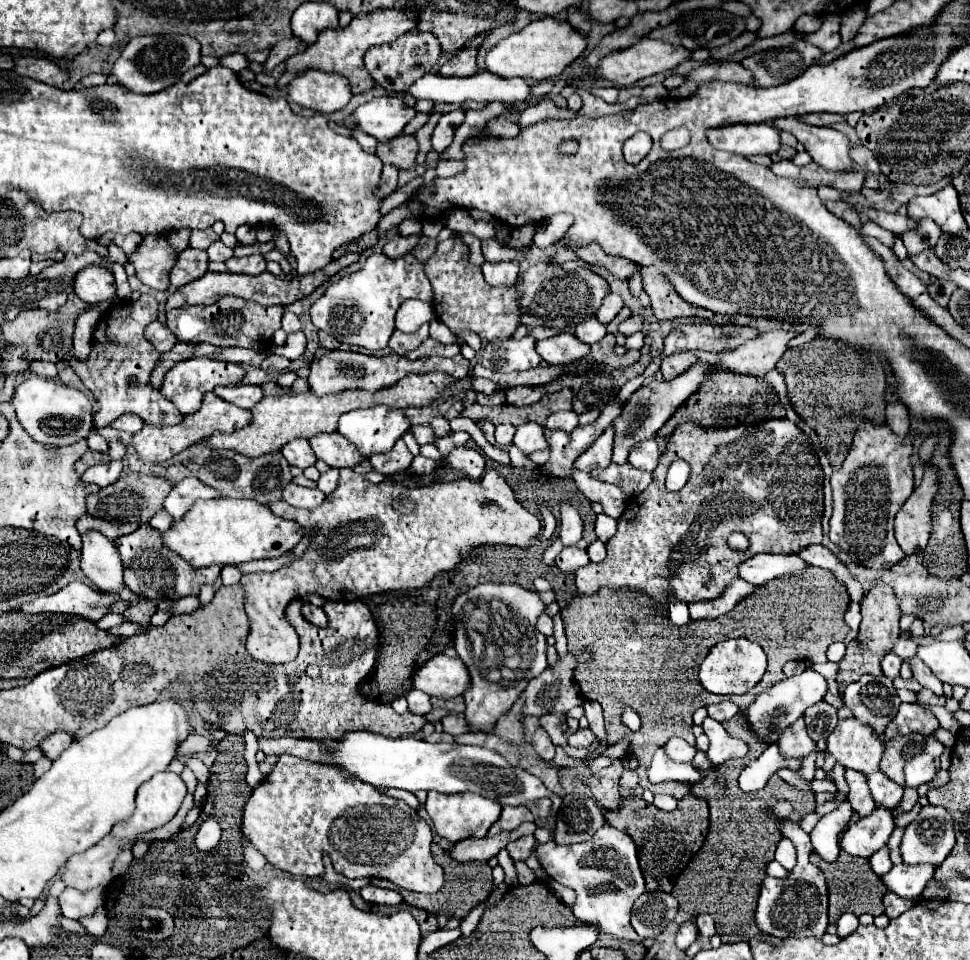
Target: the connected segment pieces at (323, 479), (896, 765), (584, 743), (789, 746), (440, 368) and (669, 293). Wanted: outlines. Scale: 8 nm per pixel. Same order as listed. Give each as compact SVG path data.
M328 470L326 474L320 476L318 480L318 488L328 496L330 492L334 492L338 486L338 470Z
M908 734L908 736L898 736L894 740L886 740L886 752L882 756L880 770L890 780L904 786L904 772L902 772L904 764L914 754L924 750L924 742L926 742L926 736L922 736L922 734Z
M578 730L576 734L568 736L568 744L574 748L590 748L590 744L596 740L592 730Z
M798 718L794 726L786 728L786 732L782 732L782 736L778 740L778 748L784 758L796 758L796 760L802 760L808 754L818 750L814 740L810 740L810 736L806 732L804 718Z
M318 348L316 356L310 364L310 390L316 392L318 396L324 394L334 394L334 392L344 392L350 388L364 388L368 392L376 392L382 388L388 388L402 380L408 374L426 374L426 372L444 372L444 374L454 374L456 378L466 378L470 370L468 360L458 354L454 358L442 358L442 356L432 356L432 358L420 358L420 360L408 360L400 354L388 354L388 356L366 356L358 352L344 352L344 350L326 350Z
M654 266L642 268L642 280L644 280L644 290L652 298L652 312L658 320L674 320L684 316L700 316L712 320L714 314L710 310L684 302L684 298L680 298L676 290L672 290L668 278L664 278L664 274Z

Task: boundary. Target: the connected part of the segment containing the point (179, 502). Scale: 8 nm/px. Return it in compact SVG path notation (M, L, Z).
M184 478L168 494L168 498L164 500L164 508L168 514L172 514L176 520L180 520L196 500L200 500L200 498L210 500L210 498L220 498L220 496L222 494L218 490L212 490L198 478Z

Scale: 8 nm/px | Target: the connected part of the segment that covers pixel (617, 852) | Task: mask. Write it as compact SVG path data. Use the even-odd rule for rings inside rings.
M606 824L584 844L558 846L554 840L550 840L538 846L536 856L552 880L576 892L576 902L572 906L572 912L580 922L594 924L620 940L642 942L642 938L636 934L636 930L630 924L630 912L632 912L632 904L640 894L646 892L646 888L638 864L636 844L632 838L628 838L628 834L614 830L612 826ZM594 886L600 886L602 890L594 894Z

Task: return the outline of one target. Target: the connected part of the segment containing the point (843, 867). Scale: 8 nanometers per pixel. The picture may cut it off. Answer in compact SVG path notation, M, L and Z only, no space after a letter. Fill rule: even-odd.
M844 850L840 852L840 858L836 860L836 864L824 862L818 856L810 856L810 862L816 864L818 868L824 870L826 882L828 882L828 898L830 898L830 922L836 924L838 918L846 912L852 912L856 916L860 914L872 914L872 916L880 916L882 914L882 896L886 894L886 886L882 882L882 878L878 874L872 872L870 862L866 858L856 858L856 856L848 856Z

